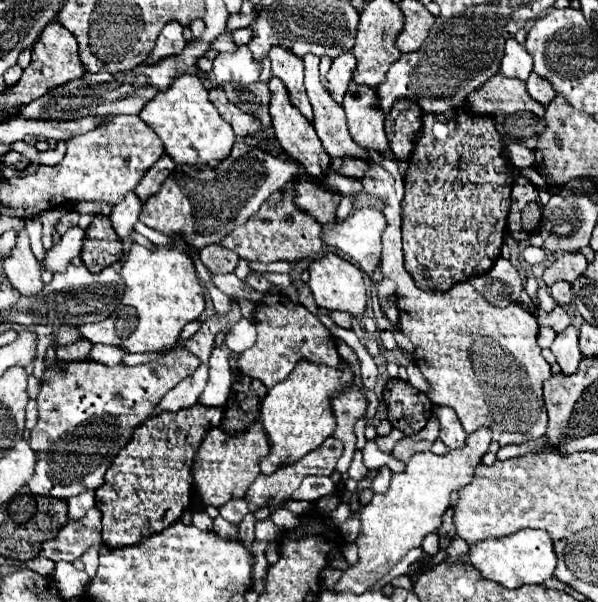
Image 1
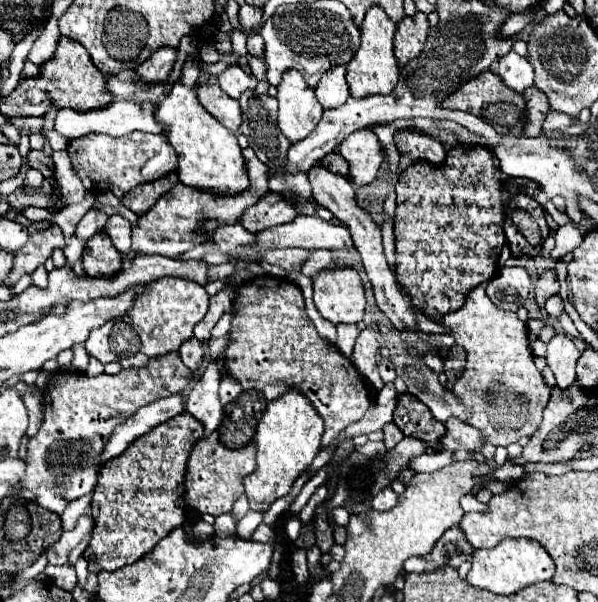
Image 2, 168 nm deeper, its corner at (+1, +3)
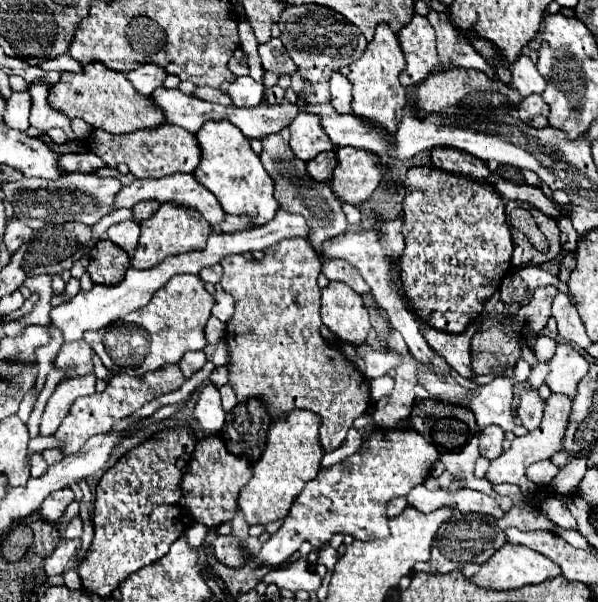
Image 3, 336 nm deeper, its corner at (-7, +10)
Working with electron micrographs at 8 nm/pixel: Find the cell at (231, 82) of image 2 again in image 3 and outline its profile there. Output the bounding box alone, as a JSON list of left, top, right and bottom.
[228,76,264,106]

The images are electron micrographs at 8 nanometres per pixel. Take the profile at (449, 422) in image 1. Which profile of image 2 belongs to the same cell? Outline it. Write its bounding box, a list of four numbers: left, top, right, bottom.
[442,419,484,453]

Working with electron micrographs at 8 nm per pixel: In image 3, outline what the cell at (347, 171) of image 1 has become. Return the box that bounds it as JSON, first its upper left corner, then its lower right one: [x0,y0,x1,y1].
[308,150,338,182]

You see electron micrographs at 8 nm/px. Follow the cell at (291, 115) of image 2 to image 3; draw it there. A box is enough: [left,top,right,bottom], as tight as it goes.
[290,96,334,160]

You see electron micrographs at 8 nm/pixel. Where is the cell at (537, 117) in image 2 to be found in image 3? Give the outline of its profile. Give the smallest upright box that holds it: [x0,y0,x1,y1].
[518,94,550,128]

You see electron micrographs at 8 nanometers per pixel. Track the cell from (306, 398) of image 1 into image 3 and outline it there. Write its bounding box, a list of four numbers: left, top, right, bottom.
[240,410,324,524]

